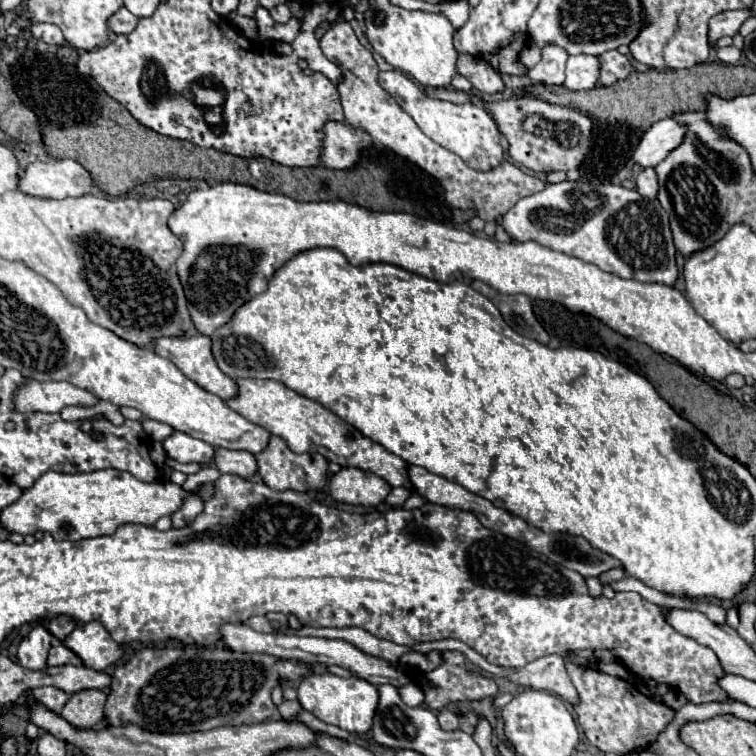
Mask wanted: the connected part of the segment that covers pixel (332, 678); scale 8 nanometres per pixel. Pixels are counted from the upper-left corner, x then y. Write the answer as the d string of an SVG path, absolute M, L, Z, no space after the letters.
M315 673L301 681L299 689L299 703L303 709L311 711L315 717L319 717L325 723L337 725L349 733L365 733L371 729L373 715L379 703L377 687L359 679L359 677L337 677L331 673Z

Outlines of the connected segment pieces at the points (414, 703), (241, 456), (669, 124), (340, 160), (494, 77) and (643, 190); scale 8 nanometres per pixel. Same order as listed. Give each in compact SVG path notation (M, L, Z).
M413 683L405 685L405 687L399 687L399 695L411 707L419 707L423 703L423 691L417 685L413 685Z
M217 447L215 465L221 473L233 473L245 479L255 475L255 455L247 451L231 451L231 449Z
M663 119L655 123L637 145L633 159L641 167L655 167L661 163L673 149L677 149L683 143L683 137L687 133L687 125L679 123L677 119Z
M327 121L323 125L323 149L321 161L327 169L353 169L365 149L373 147L373 139L367 131L353 125Z
M459 55L459 75L467 77L473 83L473 87L481 93L493 95L505 89L501 75L481 57L477 59L473 55Z
M643 169L635 181L637 185L637 191L643 195L643 197L649 197L649 199L655 199L657 197L657 173L655 169Z

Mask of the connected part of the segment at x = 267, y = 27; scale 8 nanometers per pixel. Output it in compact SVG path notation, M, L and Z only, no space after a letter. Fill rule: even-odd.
M263 7L257 8L255 13L255 21L257 21L257 39L259 41L285 41L291 43L295 39L295 35L299 33L301 21L299 19L291 19L287 25L279 25L271 19L269 11Z

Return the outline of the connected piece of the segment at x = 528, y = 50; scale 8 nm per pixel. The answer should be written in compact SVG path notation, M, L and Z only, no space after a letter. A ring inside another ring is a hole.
M527 43L519 53L519 61L525 65L525 69L533 69L541 61L541 49L533 43Z

